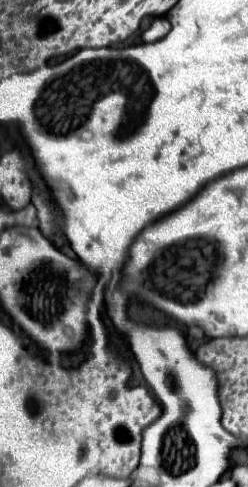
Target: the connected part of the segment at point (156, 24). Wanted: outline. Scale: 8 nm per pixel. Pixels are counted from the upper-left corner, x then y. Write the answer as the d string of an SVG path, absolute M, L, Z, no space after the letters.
M160 16L160 18L154 18L152 26L142 34L142 40L144 42L154 42L154 40L164 38L168 32L170 32L170 22L164 16Z

